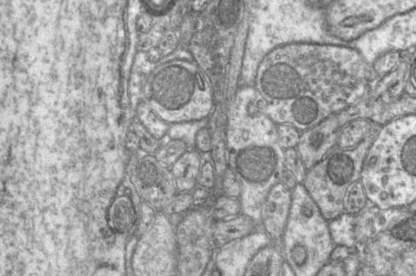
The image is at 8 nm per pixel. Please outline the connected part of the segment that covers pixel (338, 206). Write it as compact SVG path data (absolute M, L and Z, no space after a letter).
M370 122L370 130L356 147L352 149L342 149L335 146L320 162L307 171L303 184L318 205L325 220L334 220L345 212L345 197L349 188L360 180L365 157L376 140L381 127L381 125L375 122Z

